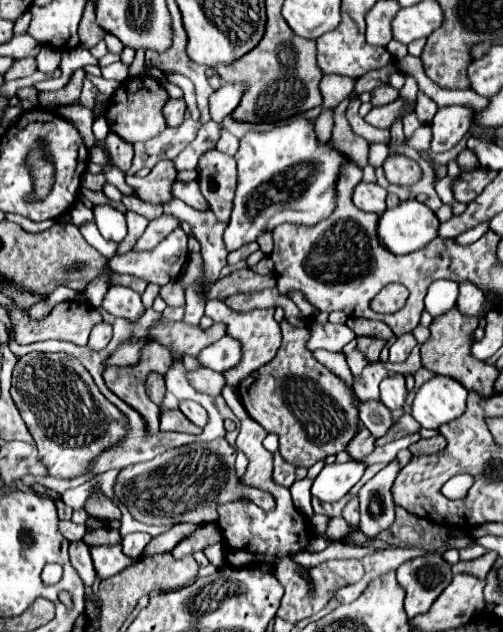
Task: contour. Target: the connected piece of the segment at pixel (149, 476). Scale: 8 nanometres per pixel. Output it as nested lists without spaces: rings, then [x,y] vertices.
[[[218,438],[202,446],[190,446],[188,454],[180,454],[180,448],[172,448],[150,462],[126,466],[120,470],[114,484],[114,498],[130,510],[132,518],[144,524],[166,524],[180,520],[192,524],[216,522],[216,506],[236,498],[248,498],[262,510],[272,510],[272,494],[244,486],[236,476],[234,460],[236,450],[226,442],[226,438]]]

